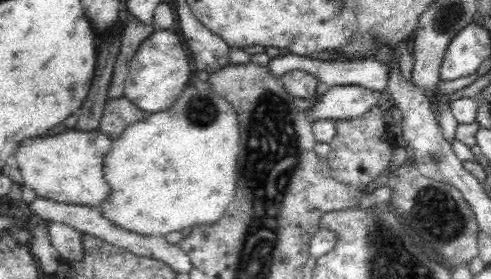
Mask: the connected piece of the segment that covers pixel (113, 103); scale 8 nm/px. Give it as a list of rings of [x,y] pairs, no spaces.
[[[125,96],[123,98],[117,98],[117,100],[109,100],[105,104],[105,114],[103,114],[103,120],[101,120],[101,126],[99,130],[103,134],[107,134],[109,138],[117,140],[121,138],[121,134],[135,122],[141,122],[145,120],[147,116],[151,114],[145,114],[141,108],[137,108],[131,100],[127,100]]]

